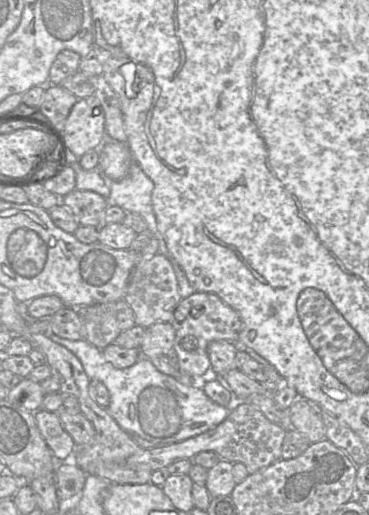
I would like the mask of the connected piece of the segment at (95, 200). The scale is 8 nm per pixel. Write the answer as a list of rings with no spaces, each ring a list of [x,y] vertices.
[[[74,190],[60,198],[61,204],[75,216],[80,226],[101,228],[107,199],[97,192]]]

